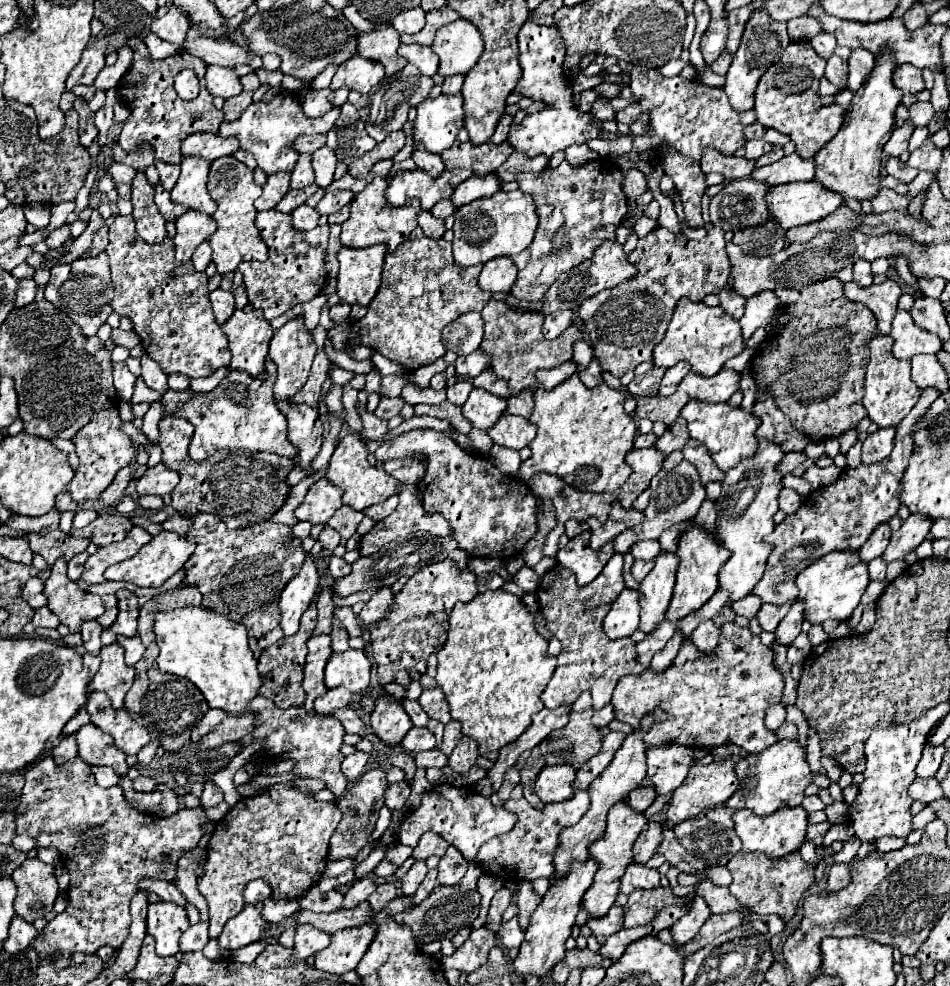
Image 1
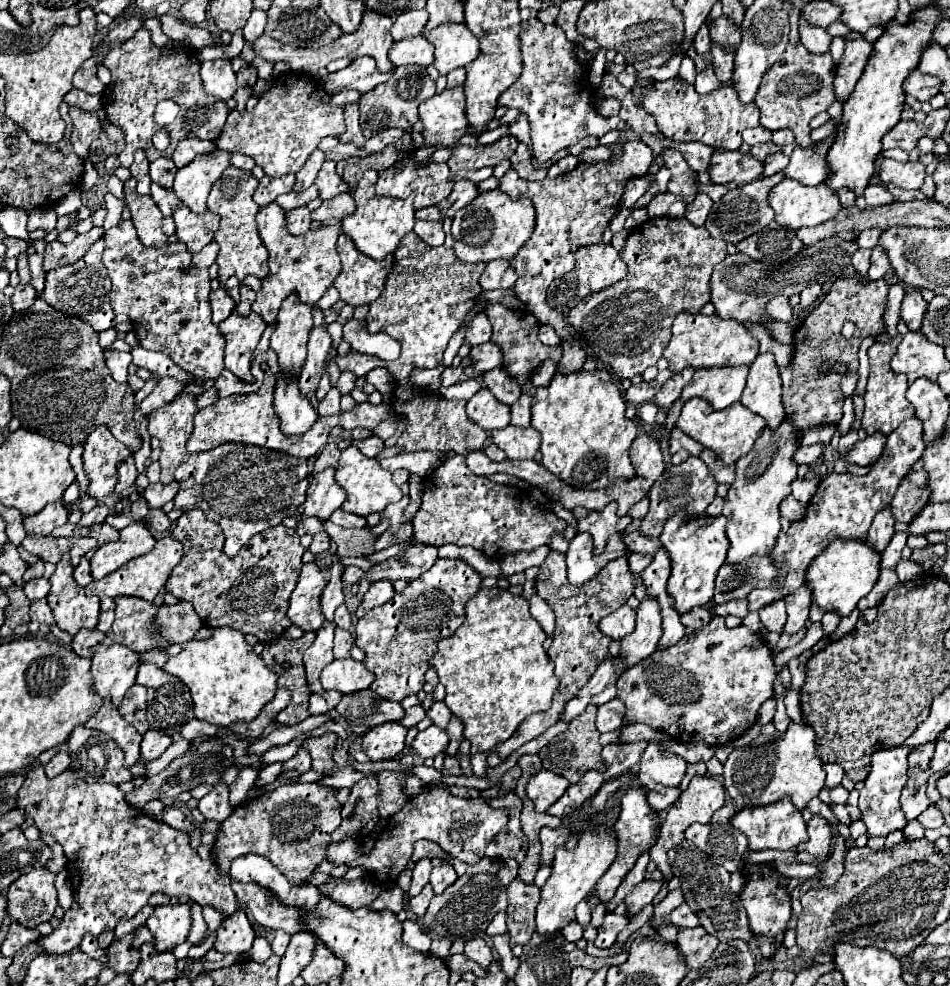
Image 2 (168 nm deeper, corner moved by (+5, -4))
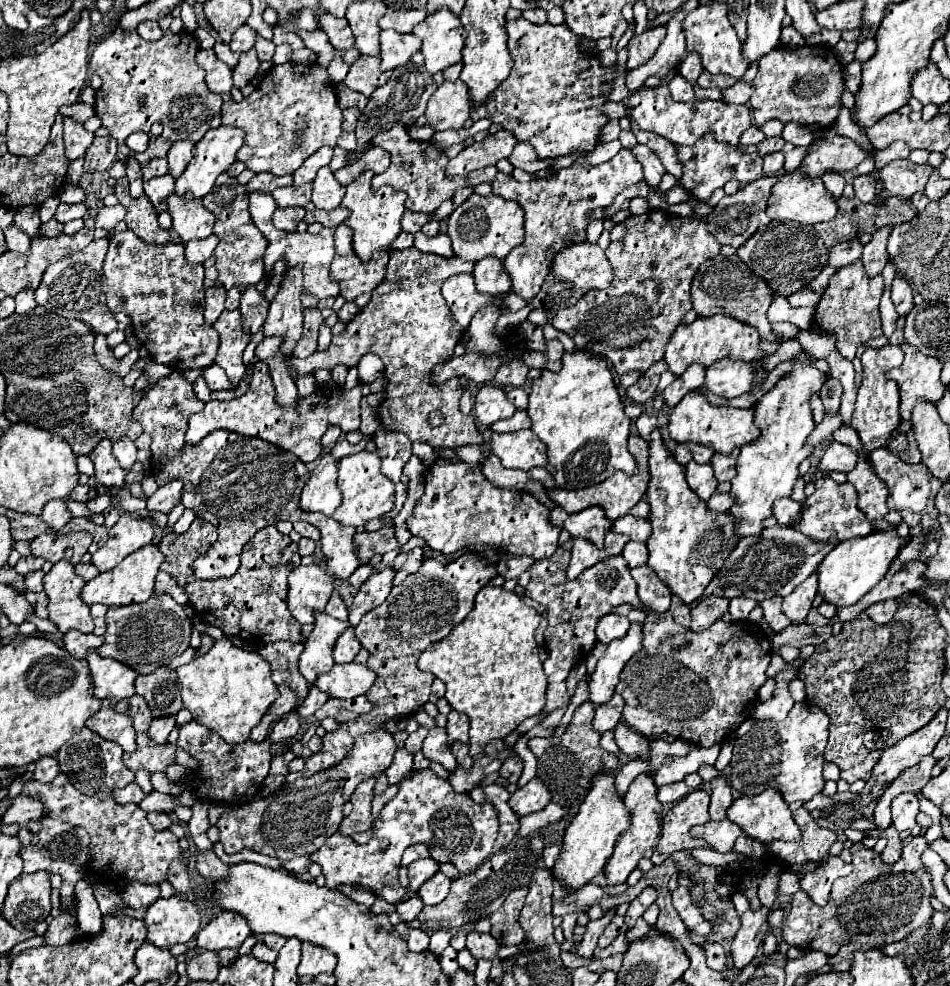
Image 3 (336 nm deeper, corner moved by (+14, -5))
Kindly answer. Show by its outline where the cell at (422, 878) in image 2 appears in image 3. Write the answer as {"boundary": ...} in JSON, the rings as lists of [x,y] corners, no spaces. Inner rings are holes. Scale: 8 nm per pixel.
{"boundary":[[[418,859],[408,867],[408,879],[410,879],[410,889],[418,891],[424,881],[428,881],[434,873],[438,873],[440,863],[434,859]]]}

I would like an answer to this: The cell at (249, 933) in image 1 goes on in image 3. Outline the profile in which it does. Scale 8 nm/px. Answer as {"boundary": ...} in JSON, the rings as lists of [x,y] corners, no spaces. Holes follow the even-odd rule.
{"boundary":[[[234,911],[216,913],[196,935],[196,945],[208,951],[220,951],[226,947],[240,947],[250,935],[246,917]]]}

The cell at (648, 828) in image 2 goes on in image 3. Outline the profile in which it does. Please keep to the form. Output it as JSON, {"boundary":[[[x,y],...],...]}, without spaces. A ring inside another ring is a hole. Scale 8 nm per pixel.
{"boundary":[[[642,773],[642,775],[636,777],[636,781],[630,785],[628,793],[624,795],[624,803],[626,803],[626,807],[630,807],[630,813],[632,813],[632,823],[630,823],[630,827],[618,837],[614,855],[610,857],[608,865],[604,867],[608,885],[624,883],[624,881],[628,879],[628,875],[636,869],[638,861],[640,861],[650,849],[656,847],[658,837],[660,837],[660,825],[662,825],[662,803],[656,799],[656,793],[658,793],[658,787],[656,787],[652,775],[650,775],[650,773]]]}

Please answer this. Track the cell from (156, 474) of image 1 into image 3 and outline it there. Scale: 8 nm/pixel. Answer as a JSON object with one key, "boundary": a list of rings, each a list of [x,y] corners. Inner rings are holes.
{"boundary":[[[176,479],[164,487],[160,487],[150,499],[148,499],[148,509],[150,511],[160,511],[160,513],[170,513],[182,497],[182,481]]]}

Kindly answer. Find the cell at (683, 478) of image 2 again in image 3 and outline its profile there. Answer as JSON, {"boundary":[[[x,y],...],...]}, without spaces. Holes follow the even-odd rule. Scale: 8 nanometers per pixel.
{"boundary":[[[690,461],[686,465],[686,481],[690,485],[690,489],[702,499],[708,501],[710,495],[716,491],[718,481],[714,477],[714,469],[712,465],[700,465],[696,461]]]}

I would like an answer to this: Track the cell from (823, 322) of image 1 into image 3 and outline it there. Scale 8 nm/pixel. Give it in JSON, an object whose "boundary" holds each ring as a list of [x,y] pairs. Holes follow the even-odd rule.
{"boundary":[[[862,259],[842,267],[836,271],[836,275],[830,279],[828,289],[824,291],[818,309],[816,309],[816,331],[832,333],[836,337],[836,345],[842,357],[854,359],[856,347],[872,337],[882,337],[882,325],[880,325],[880,297],[884,291],[884,281],[882,277],[870,277],[864,271]]]}

